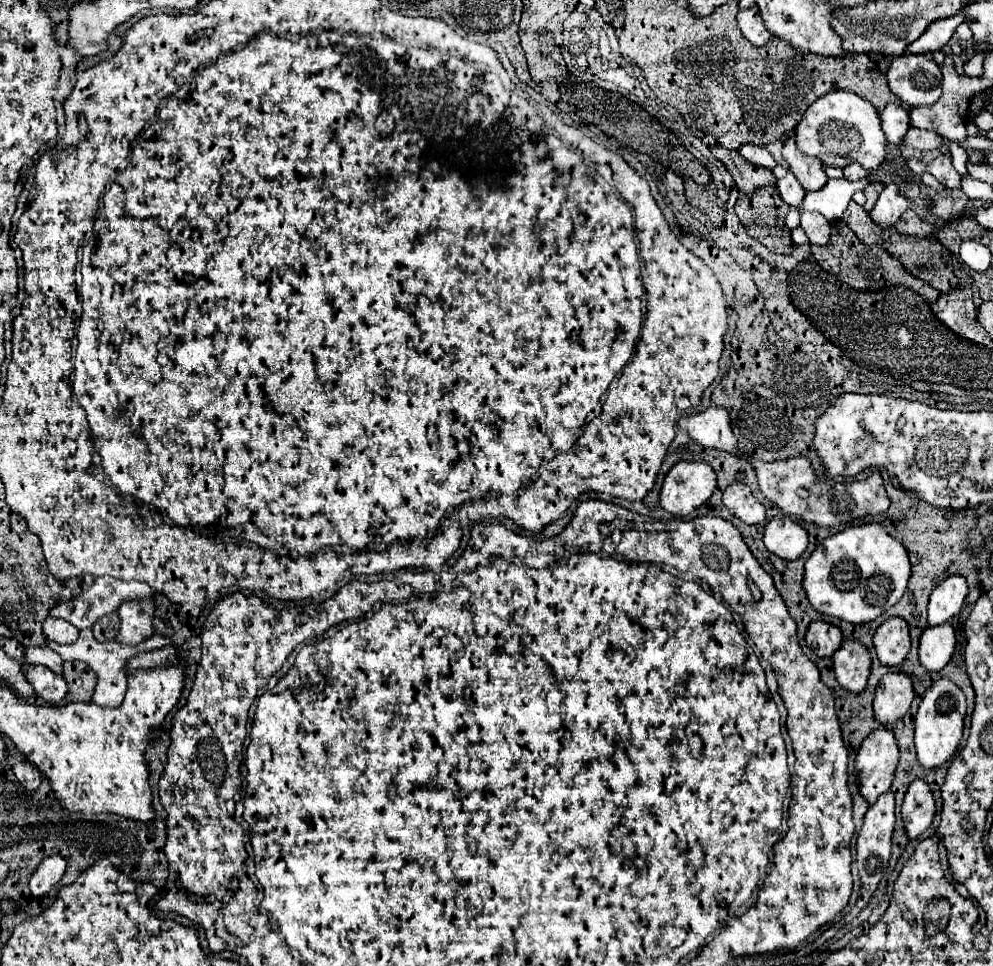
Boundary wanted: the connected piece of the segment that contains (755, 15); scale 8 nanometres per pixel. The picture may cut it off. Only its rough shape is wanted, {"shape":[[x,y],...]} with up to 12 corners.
{"shape":[[759,8],[741,10],[739,28],[753,46],[775,38],[763,24]]}

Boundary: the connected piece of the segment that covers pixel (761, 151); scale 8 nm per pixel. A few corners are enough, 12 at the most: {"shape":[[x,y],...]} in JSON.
{"shape":[[745,144],[739,154],[755,166],[773,168],[775,158],[761,146]]}

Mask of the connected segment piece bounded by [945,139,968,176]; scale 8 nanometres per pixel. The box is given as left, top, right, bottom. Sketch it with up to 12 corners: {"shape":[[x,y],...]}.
{"shape":[[945,139],[952,164],[961,176],[967,174],[966,151],[956,142]]}

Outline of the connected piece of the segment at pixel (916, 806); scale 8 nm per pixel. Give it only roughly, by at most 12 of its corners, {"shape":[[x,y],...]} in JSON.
{"shape":[[925,780],[911,782],[901,816],[909,838],[935,818],[935,798]]}

